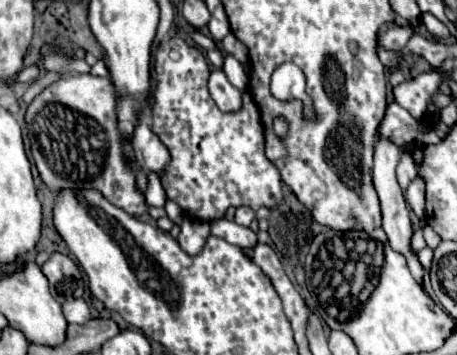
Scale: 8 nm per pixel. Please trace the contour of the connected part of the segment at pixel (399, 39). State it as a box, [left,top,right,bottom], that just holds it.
[378,25,414,51]

